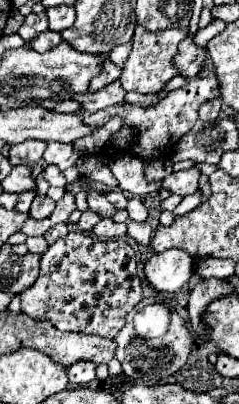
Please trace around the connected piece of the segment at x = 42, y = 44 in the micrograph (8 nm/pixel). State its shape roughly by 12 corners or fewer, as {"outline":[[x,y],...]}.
{"outline":[[43,31],[33,41],[35,51],[47,51],[61,43],[55,31]]}

